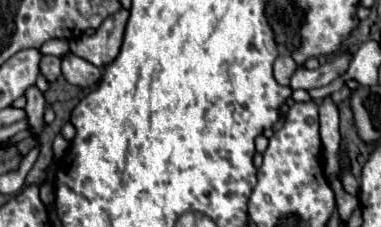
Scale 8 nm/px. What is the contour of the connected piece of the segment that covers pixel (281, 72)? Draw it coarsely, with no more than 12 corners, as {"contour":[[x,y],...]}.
{"contour":[[279,56],[273,74],[279,84],[287,86],[299,66],[291,56]]}

